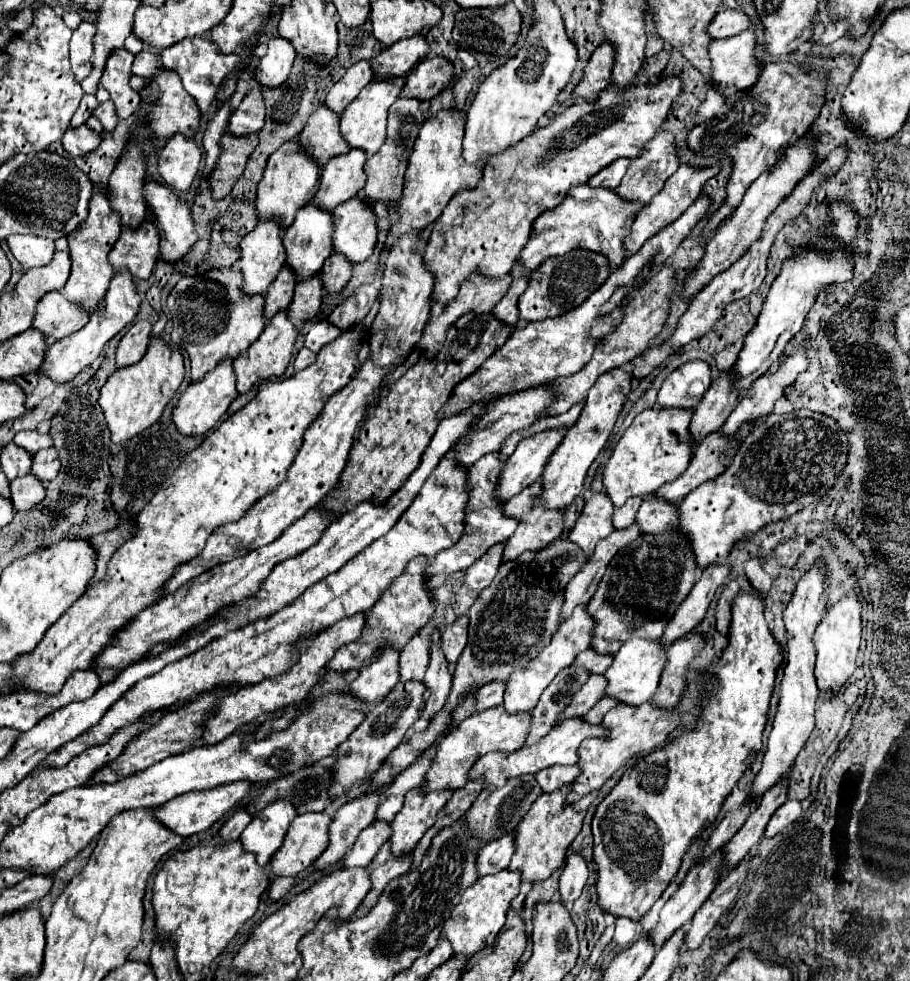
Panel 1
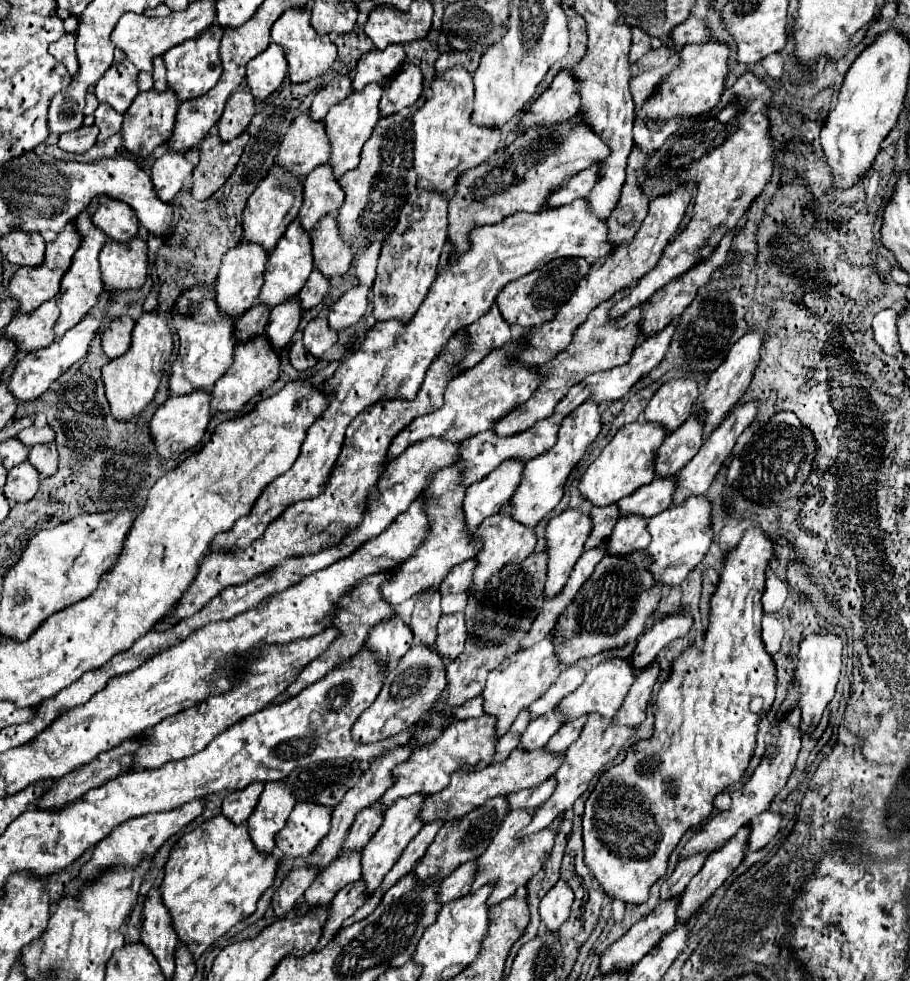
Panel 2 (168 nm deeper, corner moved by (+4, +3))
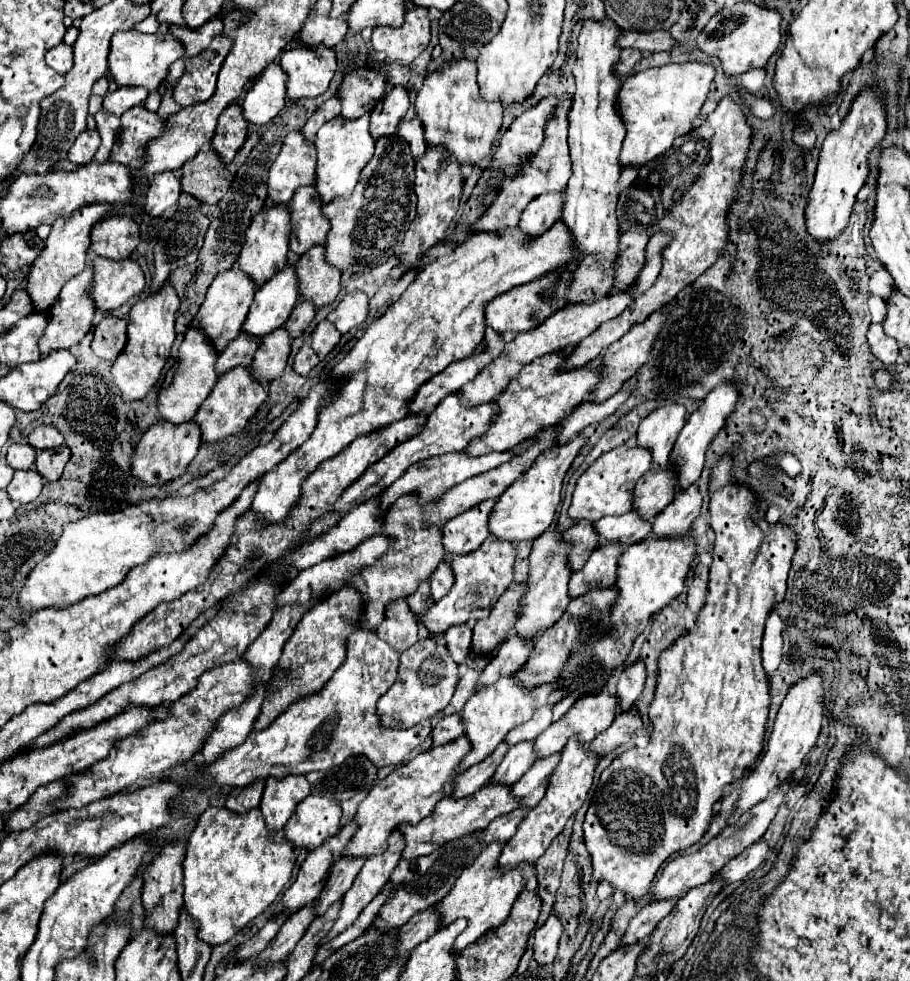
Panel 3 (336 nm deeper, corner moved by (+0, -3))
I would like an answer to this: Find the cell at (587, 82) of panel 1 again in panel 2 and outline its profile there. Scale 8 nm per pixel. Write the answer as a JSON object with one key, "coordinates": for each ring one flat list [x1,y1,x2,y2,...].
{"coordinates":[[561,70,547,92,543,92,521,118,525,128,549,126,555,122,569,120,581,106,579,82,573,70]]}

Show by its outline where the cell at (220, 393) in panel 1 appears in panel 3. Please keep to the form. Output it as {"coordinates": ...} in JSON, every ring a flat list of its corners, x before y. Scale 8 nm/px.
{"coordinates":[[161,420,155,426,151,426,143,434,139,444,135,446,135,450,131,454,131,474,137,480,151,484,151,486,175,480,187,470,187,466,195,458,199,444,201,444,201,436,199,436,199,430,195,428,193,422,175,426,175,424,167,424,165,420]]}

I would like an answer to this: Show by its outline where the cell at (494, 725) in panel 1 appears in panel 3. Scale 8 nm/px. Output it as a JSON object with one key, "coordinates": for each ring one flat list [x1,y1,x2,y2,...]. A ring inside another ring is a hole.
{"coordinates":[[459,714,445,716,443,720,439,720,435,724,435,728,431,732,433,746,437,746,437,748,431,748,431,750,419,754,417,758,409,760,407,764,395,768,385,780,377,782,369,790,367,798,357,808,355,822,359,828,343,850,345,858,371,858,371,856,383,854,385,840,397,826,417,824,427,814,431,814,431,808,435,808,435,804,443,796,451,794,451,788,453,788,451,784,457,776,455,770,457,770,459,762,463,760,463,756,471,750,471,746,467,744,467,738,461,734,463,734,463,724,459,722],[441,744,445,744,445,746,441,746]]}

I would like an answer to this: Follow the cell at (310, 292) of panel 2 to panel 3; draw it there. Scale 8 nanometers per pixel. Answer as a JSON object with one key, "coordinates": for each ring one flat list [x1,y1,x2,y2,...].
{"coordinates":[[297,302,297,306,293,308,289,320,283,324,283,328,289,332,291,338,297,338,299,334,303,334,307,330,307,326,311,324,315,316,315,306,307,304,307,302]]}

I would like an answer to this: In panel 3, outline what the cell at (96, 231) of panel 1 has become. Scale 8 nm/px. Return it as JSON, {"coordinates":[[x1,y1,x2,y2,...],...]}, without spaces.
{"coordinates":[[87,266,85,272,73,276,63,286,57,302,49,308,49,312,47,312,47,316,49,316,47,330,41,336,41,340,39,340,39,352,41,352,41,356,47,356,51,350,71,350,91,330,93,316,95,316,95,306,87,300,87,288,91,288,91,266]]}

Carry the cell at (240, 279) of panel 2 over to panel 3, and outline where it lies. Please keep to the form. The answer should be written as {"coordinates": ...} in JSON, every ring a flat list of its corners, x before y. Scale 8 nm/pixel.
{"coordinates":[[231,268,223,274,219,274,213,280,213,284,209,286,207,298,201,304,195,322,197,322,197,328,211,340,211,344,217,352,223,352,225,346,239,336,239,328,241,328,243,320,247,318,253,294,255,294,255,284,251,280,247,280,247,274,241,272,239,268]]}

